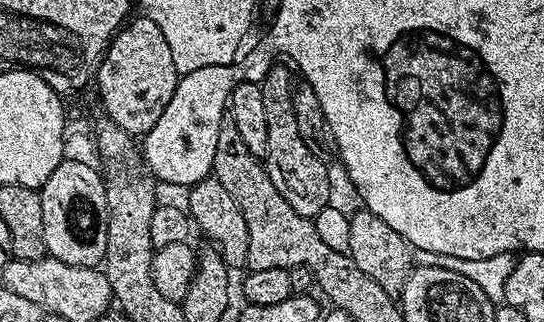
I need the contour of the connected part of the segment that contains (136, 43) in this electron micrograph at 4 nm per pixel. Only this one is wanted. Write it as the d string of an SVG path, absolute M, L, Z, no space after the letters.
M139 18L125 22L113 35L94 76L94 87L100 90L100 103L108 114L105 116L134 137L145 136L157 124L178 80L174 57L170 45L166 45L166 37L162 37L162 29L152 19Z

